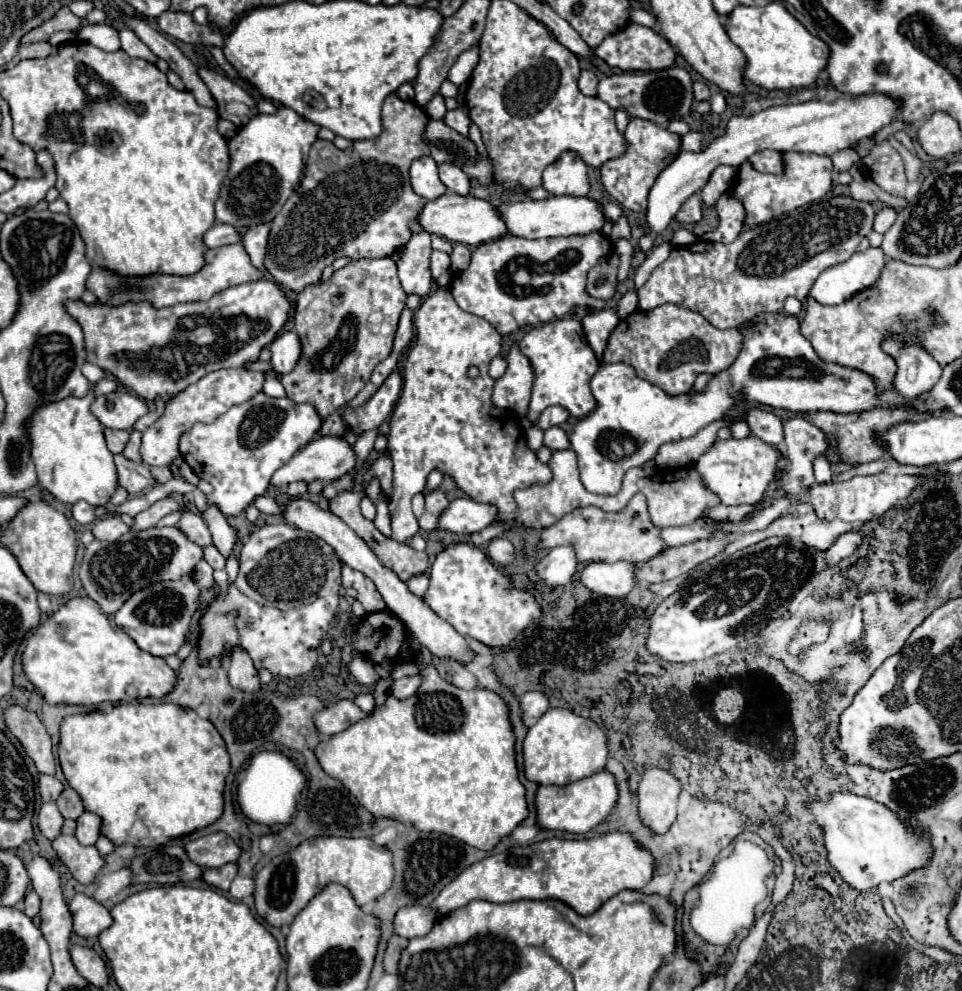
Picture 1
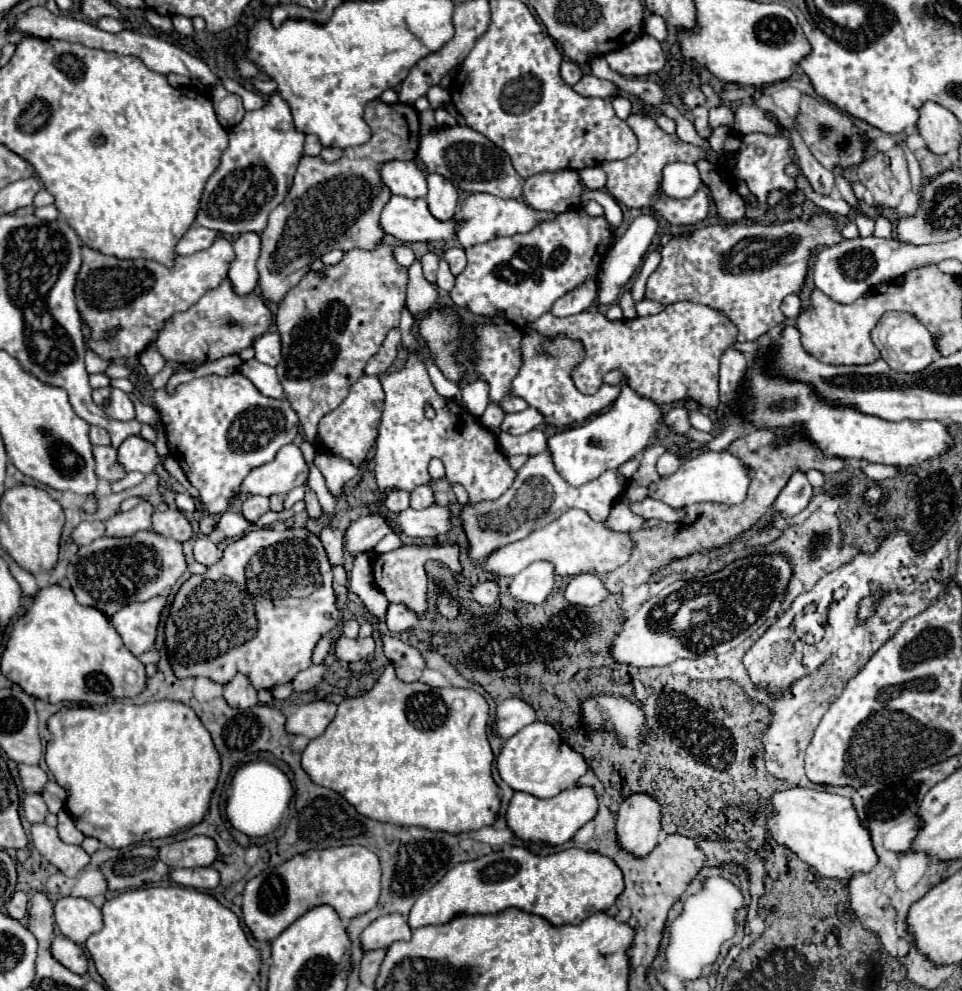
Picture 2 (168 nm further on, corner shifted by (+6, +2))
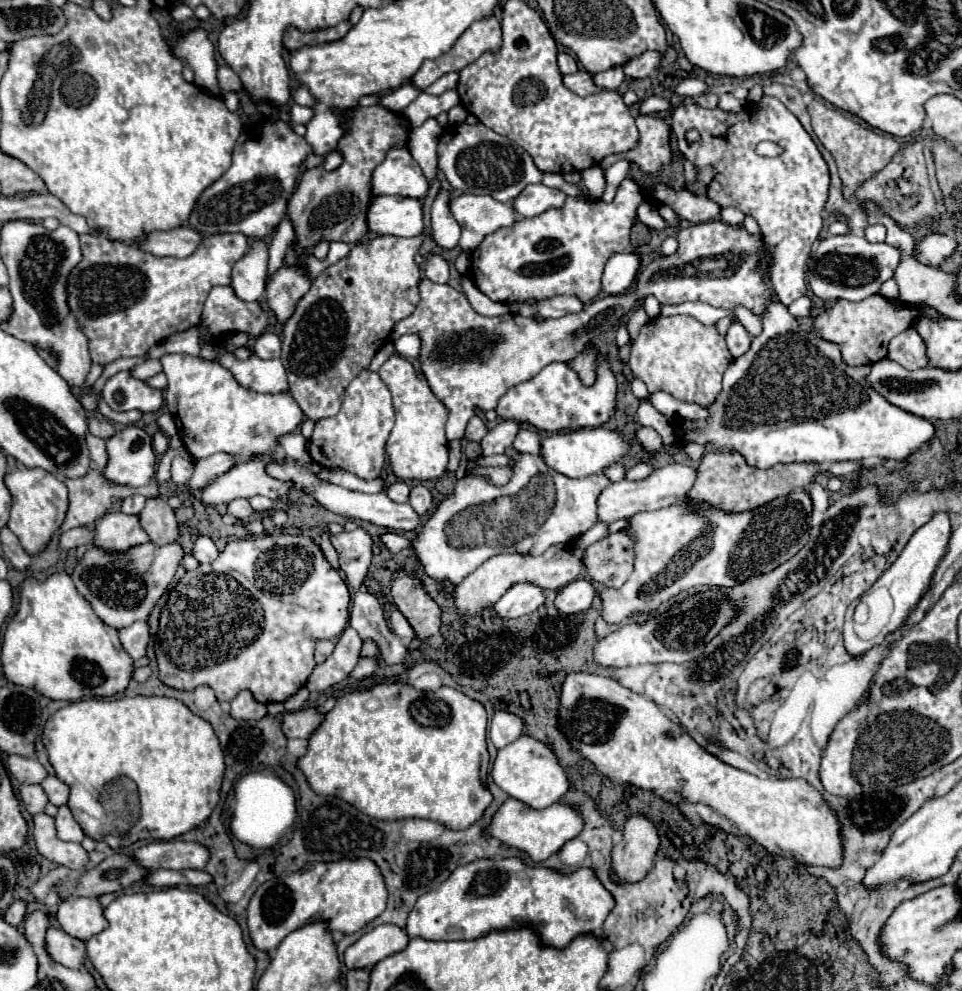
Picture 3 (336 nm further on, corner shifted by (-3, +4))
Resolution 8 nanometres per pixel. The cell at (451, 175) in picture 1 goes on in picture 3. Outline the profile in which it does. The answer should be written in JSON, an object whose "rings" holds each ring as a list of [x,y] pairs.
{"rings":[[[440,191],[432,203],[432,239],[442,249],[454,249],[460,239],[460,225],[448,209],[448,193]]]}

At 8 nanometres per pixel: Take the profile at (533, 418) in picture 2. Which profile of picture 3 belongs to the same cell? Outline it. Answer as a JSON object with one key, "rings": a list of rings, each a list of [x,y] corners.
{"rings":[[[504,421],[498,423],[494,429],[488,431],[488,435],[480,441],[482,453],[484,455],[494,455],[494,453],[504,453],[508,447],[512,447],[516,433],[520,431],[520,423],[516,421]]]}

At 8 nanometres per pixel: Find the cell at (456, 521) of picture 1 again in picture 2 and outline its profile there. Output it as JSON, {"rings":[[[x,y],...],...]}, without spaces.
{"rings":[[[433,503],[427,509],[407,509],[397,515],[401,531],[409,537],[439,537],[453,531],[453,513],[447,505]]]}

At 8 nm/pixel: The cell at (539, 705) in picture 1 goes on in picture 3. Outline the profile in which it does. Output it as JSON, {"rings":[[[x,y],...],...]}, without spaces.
{"rings":[[[496,711],[492,717],[488,735],[490,735],[492,743],[496,745],[496,749],[502,749],[522,735],[522,727],[524,727],[524,723],[518,715],[508,713],[508,711]]]}

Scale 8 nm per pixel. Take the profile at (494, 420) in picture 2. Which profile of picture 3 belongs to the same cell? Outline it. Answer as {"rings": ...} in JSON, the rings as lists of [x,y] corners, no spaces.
{"rings":[[[597,346],[594,351],[598,359],[597,379],[594,385],[586,387],[580,383],[576,371],[570,369],[568,363],[550,363],[544,367],[534,379],[514,385],[500,401],[496,413],[502,419],[512,419],[518,423],[530,423],[540,431],[564,431],[564,429],[584,429],[584,427],[600,427],[614,415],[614,405],[618,391],[618,383],[610,364]]]}

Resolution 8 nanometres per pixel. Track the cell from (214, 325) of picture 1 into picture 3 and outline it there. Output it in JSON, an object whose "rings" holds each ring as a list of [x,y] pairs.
{"rings":[[[214,287],[206,299],[202,325],[208,327],[204,341],[222,341],[230,333],[246,331],[250,337],[258,337],[268,325],[268,315],[258,303],[246,303],[234,295],[230,287]]]}

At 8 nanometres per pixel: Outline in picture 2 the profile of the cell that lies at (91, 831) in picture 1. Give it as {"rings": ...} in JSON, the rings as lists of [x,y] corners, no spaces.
{"rings":[[[59,811],[59,813],[57,813],[57,819],[59,819],[59,825],[57,825],[59,837],[61,837],[65,843],[81,845],[81,841],[85,839],[85,835],[79,833],[79,829],[75,829],[73,817],[71,817],[67,811]]]}

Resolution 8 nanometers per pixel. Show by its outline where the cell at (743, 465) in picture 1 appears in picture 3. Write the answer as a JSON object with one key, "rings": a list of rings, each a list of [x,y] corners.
{"rings":[[[670,463],[662,469],[654,469],[652,475],[648,475],[648,479],[642,479],[642,481],[622,479],[618,483],[610,483],[598,495],[598,521],[600,523],[614,523],[618,519],[630,517],[630,515],[640,513],[640,511],[670,507],[692,489],[694,481],[696,481],[696,471],[692,467],[680,465],[680,463]]]}

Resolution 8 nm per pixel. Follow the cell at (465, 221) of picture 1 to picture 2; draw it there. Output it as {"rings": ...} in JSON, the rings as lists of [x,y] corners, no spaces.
{"rings":[[[393,195],[381,213],[381,227],[403,243],[449,241],[455,237],[455,219],[435,221],[425,199]]]}

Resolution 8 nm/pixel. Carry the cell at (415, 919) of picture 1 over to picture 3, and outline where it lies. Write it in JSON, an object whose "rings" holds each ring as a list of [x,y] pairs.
{"rings":[[[380,925],[362,935],[344,953],[348,969],[372,969],[378,961],[402,951],[408,945],[408,935],[396,925]]]}

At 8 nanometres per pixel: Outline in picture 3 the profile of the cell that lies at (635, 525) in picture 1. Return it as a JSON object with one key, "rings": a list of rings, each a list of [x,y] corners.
{"rings":[[[574,541],[552,545],[542,555],[496,555],[488,561],[484,561],[476,571],[472,571],[460,585],[454,587],[452,599],[454,609],[462,617],[472,617],[482,609],[492,607],[512,585],[516,583],[536,583],[542,589],[562,589],[564,585],[576,581],[582,575],[584,563],[582,563],[582,551],[574,545]]]}

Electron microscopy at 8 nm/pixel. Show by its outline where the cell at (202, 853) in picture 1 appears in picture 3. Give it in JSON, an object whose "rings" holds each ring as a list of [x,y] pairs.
{"rings":[[[154,841],[132,853],[136,863],[146,871],[156,869],[204,869],[208,861],[208,849],[200,843],[188,841]]]}

